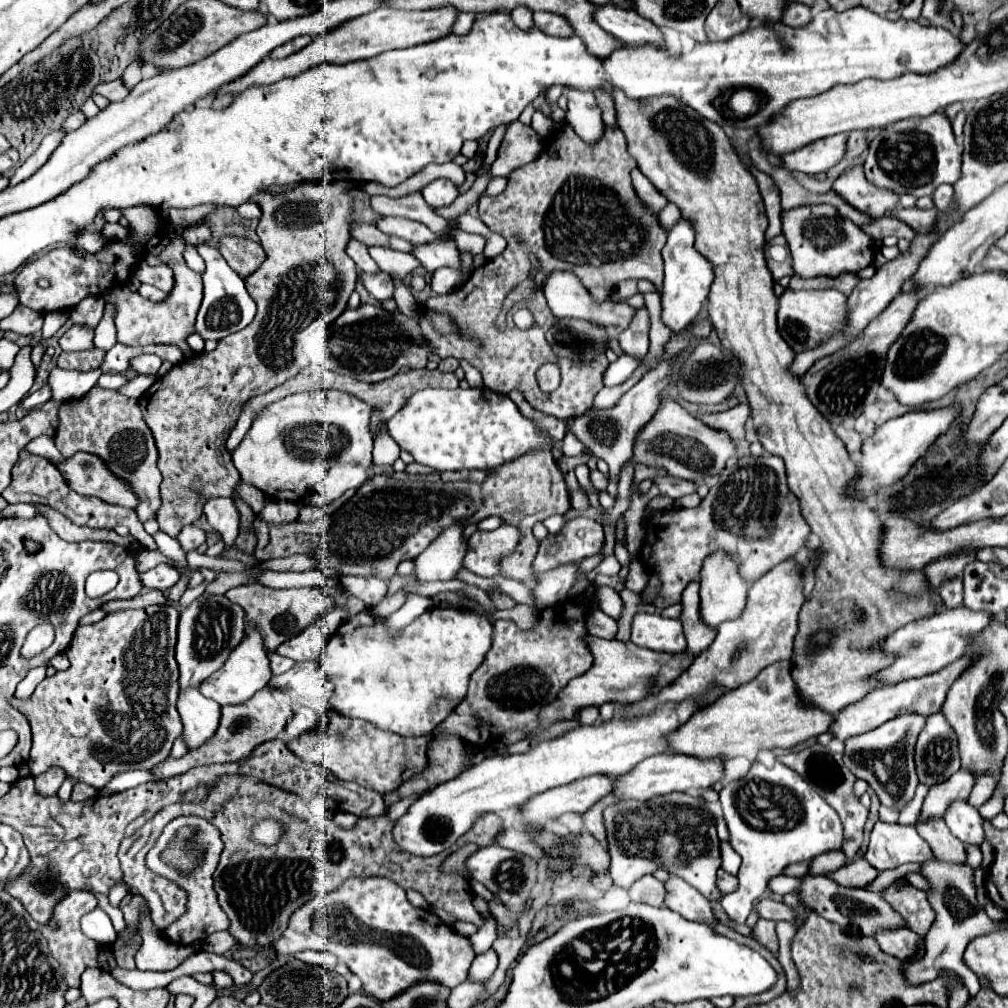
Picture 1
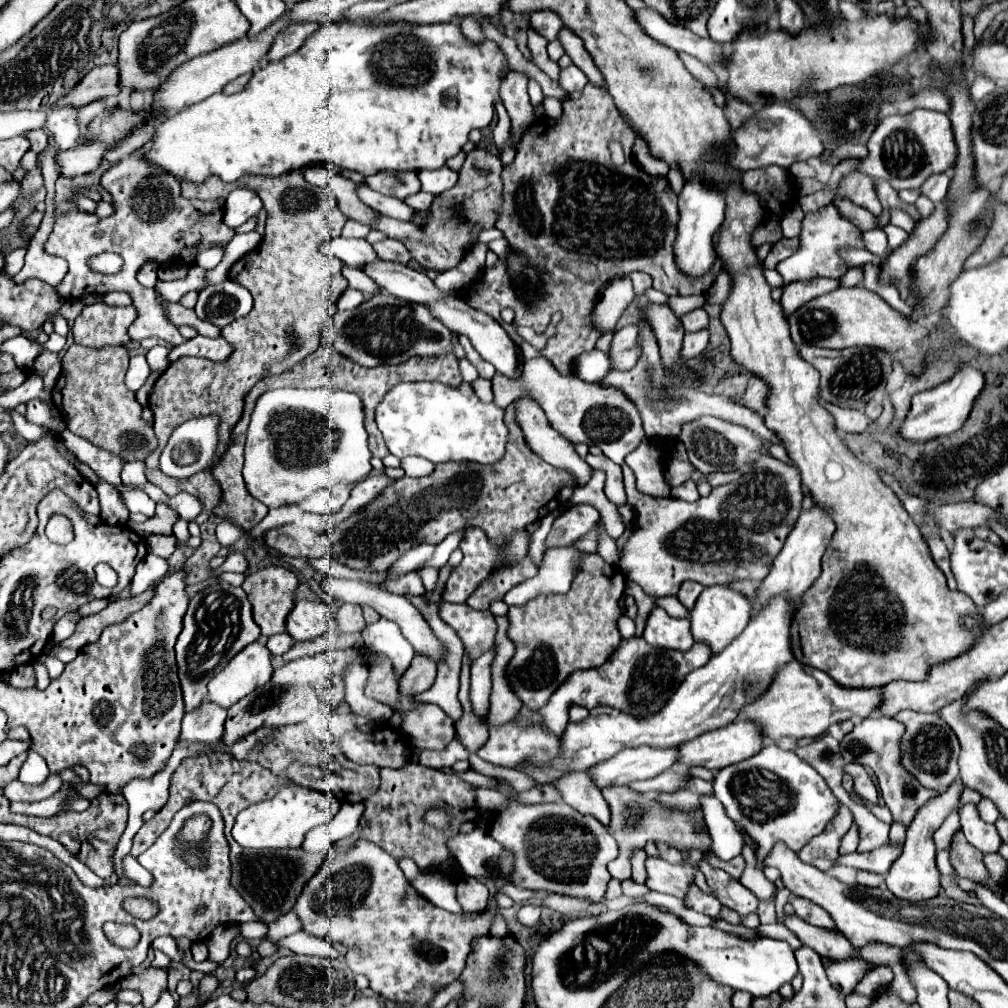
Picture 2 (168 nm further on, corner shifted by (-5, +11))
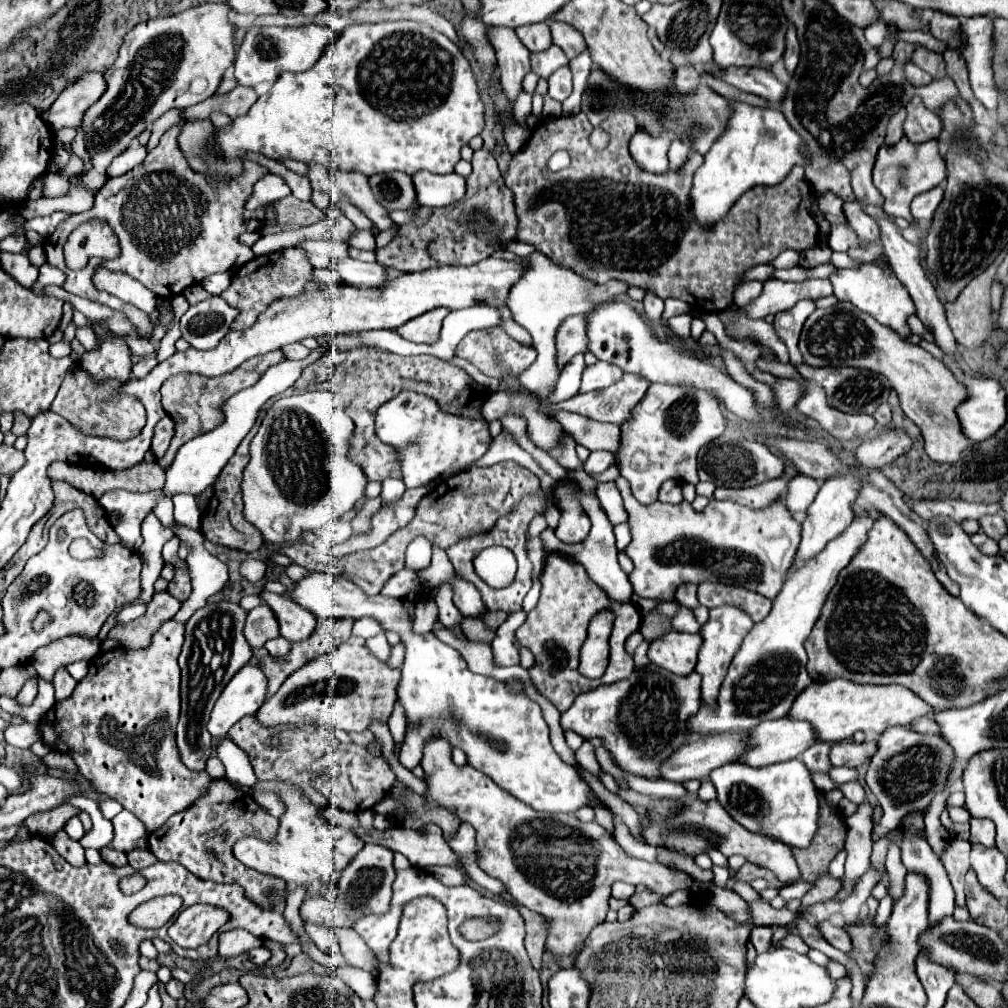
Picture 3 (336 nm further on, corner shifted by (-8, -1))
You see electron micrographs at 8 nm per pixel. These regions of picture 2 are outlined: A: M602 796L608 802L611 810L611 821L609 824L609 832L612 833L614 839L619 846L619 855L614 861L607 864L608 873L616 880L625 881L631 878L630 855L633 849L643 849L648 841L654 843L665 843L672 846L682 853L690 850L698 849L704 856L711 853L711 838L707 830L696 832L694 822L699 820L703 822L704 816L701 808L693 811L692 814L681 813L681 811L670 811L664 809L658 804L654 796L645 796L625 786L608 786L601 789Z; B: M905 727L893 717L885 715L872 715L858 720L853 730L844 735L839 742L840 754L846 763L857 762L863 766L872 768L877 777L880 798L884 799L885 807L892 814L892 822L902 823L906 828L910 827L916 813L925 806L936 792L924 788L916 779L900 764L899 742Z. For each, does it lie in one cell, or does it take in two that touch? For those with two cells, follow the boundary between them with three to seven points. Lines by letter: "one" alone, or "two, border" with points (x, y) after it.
A: one
B: one

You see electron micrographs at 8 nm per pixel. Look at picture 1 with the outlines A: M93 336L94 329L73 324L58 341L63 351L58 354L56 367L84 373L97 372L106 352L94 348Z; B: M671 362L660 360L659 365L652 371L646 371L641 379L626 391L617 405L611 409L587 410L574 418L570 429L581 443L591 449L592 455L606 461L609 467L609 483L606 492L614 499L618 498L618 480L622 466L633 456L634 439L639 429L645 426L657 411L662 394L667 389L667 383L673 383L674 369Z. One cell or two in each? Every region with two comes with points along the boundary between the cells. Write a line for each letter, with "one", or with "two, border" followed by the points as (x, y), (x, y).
A: two, border (93, 348), (78, 350), (63, 351)
B: one

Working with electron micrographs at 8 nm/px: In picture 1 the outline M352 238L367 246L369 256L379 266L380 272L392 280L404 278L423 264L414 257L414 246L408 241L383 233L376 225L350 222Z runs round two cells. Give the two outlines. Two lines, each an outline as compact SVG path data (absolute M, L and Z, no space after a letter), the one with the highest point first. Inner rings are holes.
M356 221L350 222L352 238L363 243L363 246L369 247L385 247L398 252L414 254L414 246L408 241L404 241L399 237L394 237L383 233L376 225L360 223Z
M378 246L369 247L368 253L379 266L380 272L387 274L392 280L404 278L417 267L423 268L423 264L418 262L414 254Z

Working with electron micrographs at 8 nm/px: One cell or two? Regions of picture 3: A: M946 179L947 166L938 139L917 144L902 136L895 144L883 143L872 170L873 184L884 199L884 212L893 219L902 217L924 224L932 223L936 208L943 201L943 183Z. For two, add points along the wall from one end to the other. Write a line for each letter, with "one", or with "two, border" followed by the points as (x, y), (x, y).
A: two, border (942, 185), (936, 185), (919, 193), (911, 201), (909, 213), (913, 219)

